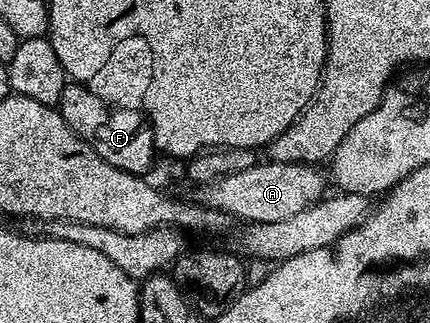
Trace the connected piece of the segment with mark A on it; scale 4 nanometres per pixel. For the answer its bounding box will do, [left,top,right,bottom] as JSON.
[198,162,323,224]

